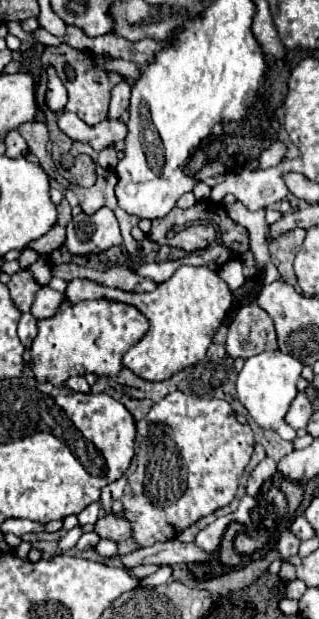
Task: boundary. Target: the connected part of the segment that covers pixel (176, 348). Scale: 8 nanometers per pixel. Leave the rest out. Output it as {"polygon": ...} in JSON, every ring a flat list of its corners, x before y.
{"polygon":[[181,266,167,282,159,284,153,292,123,292,117,288,107,288,91,280,71,280,65,290,65,298,75,304,79,300,113,300,135,306,147,320,147,334,123,354,123,364,139,378,149,382,161,382,171,378,175,372,199,362,211,344,211,336,221,326,231,308,233,296,227,284,211,268]]}

